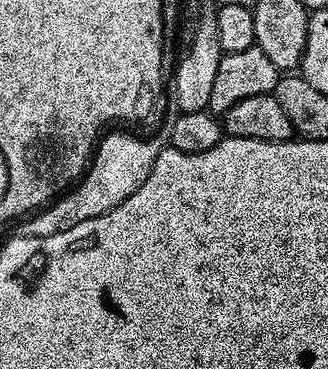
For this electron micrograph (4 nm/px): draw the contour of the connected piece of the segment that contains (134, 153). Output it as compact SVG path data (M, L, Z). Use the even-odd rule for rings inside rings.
M172 99L167 101L167 108L162 128L148 140L126 134L124 130L112 130L98 142L86 172L68 191L57 197L48 207L23 219L17 228L17 235L22 237L51 237L52 234L63 233L86 222L90 218L99 217L109 209L114 209L122 201L143 185L155 164L156 158L170 141L171 128L179 117L180 110Z

